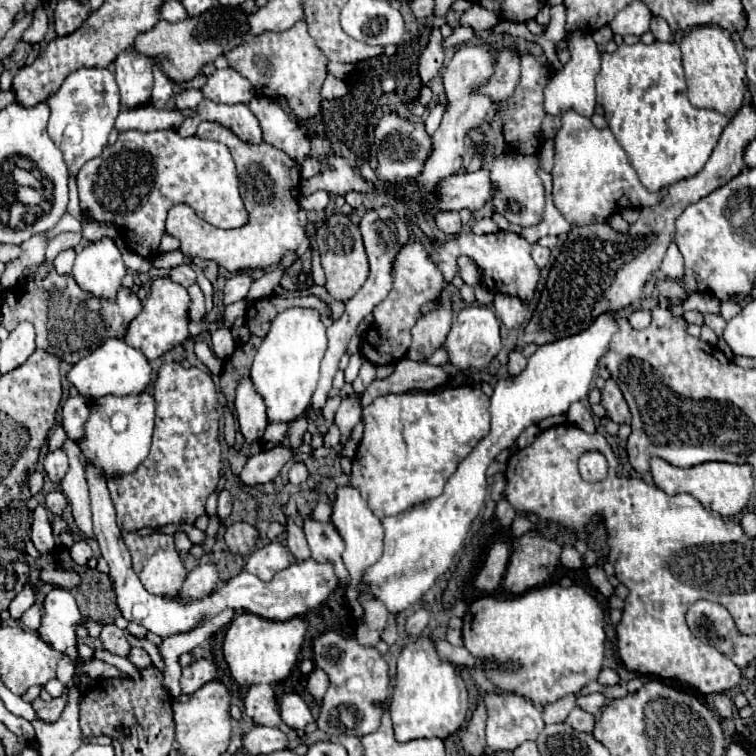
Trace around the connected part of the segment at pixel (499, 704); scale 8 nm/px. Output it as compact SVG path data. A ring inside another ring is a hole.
M489 695L485 701L487 707L487 745L495 751L513 751L523 741L535 741L537 735L545 729L541 719L541 711L533 707L533 703L521 695Z

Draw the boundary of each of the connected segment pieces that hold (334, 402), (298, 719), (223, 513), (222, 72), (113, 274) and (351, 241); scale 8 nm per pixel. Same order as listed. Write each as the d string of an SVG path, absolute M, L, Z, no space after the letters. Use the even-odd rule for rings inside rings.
M338 395L329 398L322 409L322 415L325 419L333 421L339 405L341 404L342 398Z
M287 693L279 699L279 713L283 723L291 729L297 729L299 733L303 733L303 729L313 721L309 707L297 693Z
M224 489L218 495L216 514L220 521L226 520L232 513L232 496L228 490Z
M227 67L217 69L213 75L207 77L207 83L201 87L201 93L215 103L249 103L253 97L253 85L235 69Z
M107 237L87 243L87 247L77 253L73 263L73 279L77 285L93 297L107 301L115 301L125 273L127 267L123 265L121 253L113 239Z
M343 213L331 215L315 233L315 241L319 245L319 253L321 253L321 263L323 263L323 271L325 271L325 289L337 299L337 301L349 301L365 283L367 275L369 275L369 263L367 263L367 255L363 249L363 241L361 241L361 233L359 227L351 223L351 219Z

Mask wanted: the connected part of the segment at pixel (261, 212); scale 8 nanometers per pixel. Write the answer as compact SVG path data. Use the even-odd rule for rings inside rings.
M201 123L197 129L197 137L213 139L229 147L243 187L243 201L249 211L249 223L233 231L221 231L199 219L189 205L173 205L167 215L165 231L171 237L179 239L179 251L185 257L211 259L229 273L279 265L283 255L287 251L295 251L305 239L305 229L299 223L299 189L291 179L291 167L295 165L295 161L291 161L281 149L275 149L267 143L251 145L241 141L233 131L221 127L219 123Z

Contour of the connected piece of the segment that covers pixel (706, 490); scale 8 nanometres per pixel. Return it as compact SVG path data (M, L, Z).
M651 459L651 475L659 489L667 495L677 493L691 493L695 499L701 501L703 507L717 511L723 517L733 517L743 511L747 505L751 491L753 491L753 475L749 465L733 465L733 463L703 463L689 469L679 469L669 465L663 459Z

